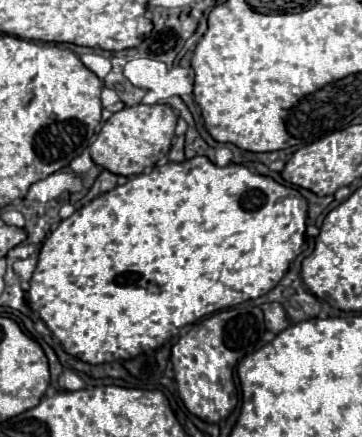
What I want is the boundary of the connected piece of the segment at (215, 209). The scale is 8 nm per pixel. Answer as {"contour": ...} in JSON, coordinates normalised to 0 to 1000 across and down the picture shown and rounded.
{"contour":[[[539,357],[511,371],[461,371],[456,380],[428,380],[412,398],[384,398],[373,407],[356,407],[351,421],[323,426],[268,453],[257,453],[240,471],[218,476],[196,499],[174,503],[152,531],[141,531],[119,563],[113,586],[102,600],[102,613],[86,636],[80,659],[80,691],[86,705],[113,723],[113,732],[130,741],[130,751],[163,773],[174,801],[224,828],[240,833],[285,833],[285,828],[318,828],[318,824],[367,824],[384,810],[401,810],[406,801],[428,801],[450,792],[461,778],[489,769],[494,760],[478,760],[478,746],[506,755],[511,746],[528,746],[550,737],[561,723],[594,719],[616,705],[638,705],[649,696],[715,682],[754,664],[787,622],[798,618],[798,604],[831,581],[848,563],[845,556],[848,458],[804,430],[760,416],[743,403],[699,398],[666,375],[633,375],[622,384],[605,384],[577,371],[566,357]]]}

